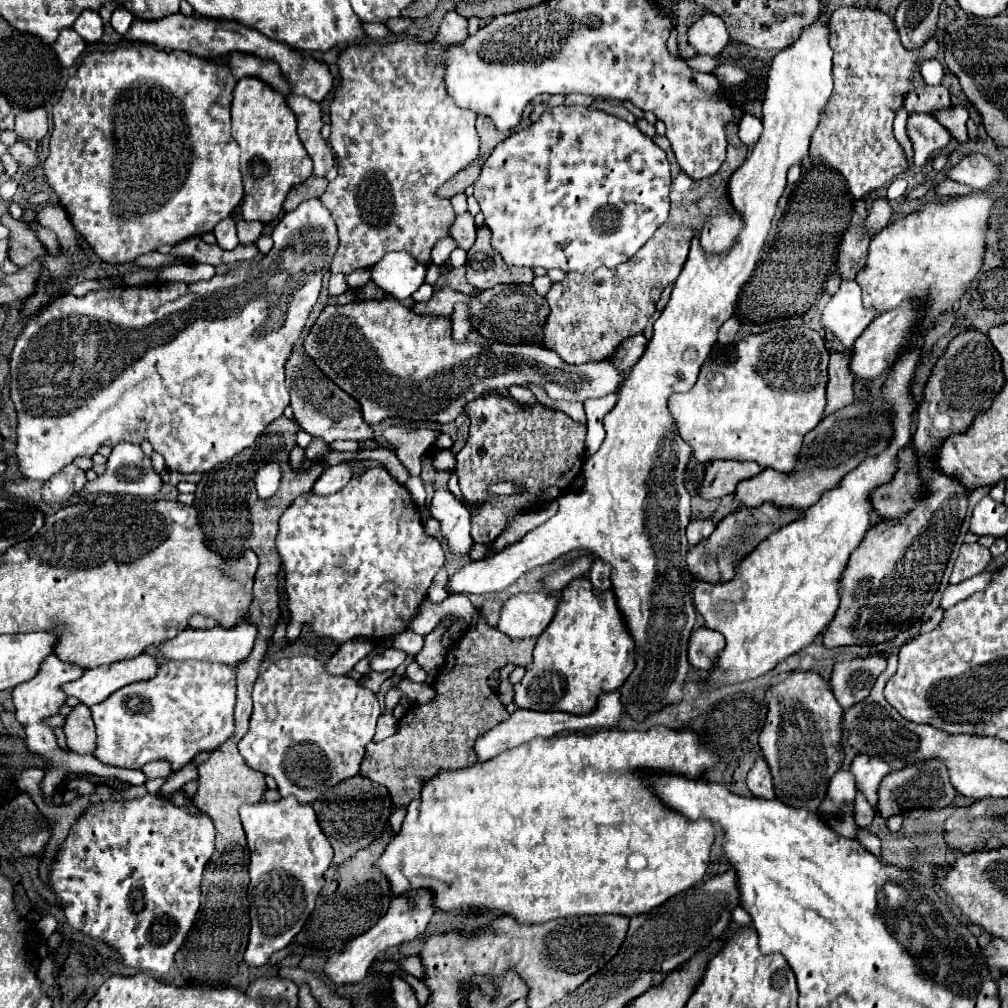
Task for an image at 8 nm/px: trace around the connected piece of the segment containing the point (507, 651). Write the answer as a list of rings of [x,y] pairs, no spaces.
[[[480,615],[476,627],[470,627],[446,653],[446,661],[440,667],[440,671],[434,677],[432,689],[436,691],[436,697],[426,705],[412,705],[410,711],[400,719],[398,731],[378,743],[366,745],[366,757],[360,767],[360,775],[368,777],[374,783],[382,783],[388,789],[388,795],[392,799],[392,807],[408,805],[412,799],[420,797],[422,785],[432,779],[440,769],[464,769],[476,763],[476,753],[472,749],[472,741],[480,737],[480,733],[486,733],[492,729],[492,725],[498,725],[500,721],[508,719],[508,711],[498,699],[498,695],[490,689],[488,677],[492,671],[500,671],[506,663],[514,665],[528,665],[532,659],[532,649],[536,641],[532,639],[508,639],[500,629],[490,627],[486,619]]]

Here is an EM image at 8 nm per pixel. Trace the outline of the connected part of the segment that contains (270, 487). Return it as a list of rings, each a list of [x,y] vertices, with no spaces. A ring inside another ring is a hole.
[[[272,463],[272,467],[260,467],[260,471],[256,473],[254,481],[256,481],[256,491],[262,499],[268,499],[276,493],[278,485],[280,485],[280,477],[282,477],[282,471],[280,471],[280,465]]]

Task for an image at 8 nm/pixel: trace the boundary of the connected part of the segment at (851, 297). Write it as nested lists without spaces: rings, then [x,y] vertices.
[[[842,281],[838,293],[824,307],[820,325],[832,331],[846,349],[852,349],[872,319],[876,319],[876,311],[864,307],[860,285],[856,281]]]

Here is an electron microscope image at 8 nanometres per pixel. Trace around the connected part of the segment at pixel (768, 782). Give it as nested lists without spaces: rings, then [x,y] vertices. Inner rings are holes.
[[[758,757],[752,771],[748,773],[746,779],[748,789],[752,791],[754,797],[762,797],[762,799],[774,799],[774,785],[772,785],[772,775],[768,773],[768,765],[764,761],[764,757]]]

